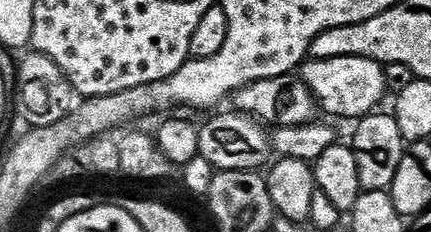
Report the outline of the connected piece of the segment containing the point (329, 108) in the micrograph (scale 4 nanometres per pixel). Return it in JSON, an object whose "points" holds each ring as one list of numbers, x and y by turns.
{"points":[[308,58,301,65,301,79,315,95,315,103,331,116,340,116,343,120,358,121,372,115,380,107,383,96,388,95,384,65,369,58]]}

